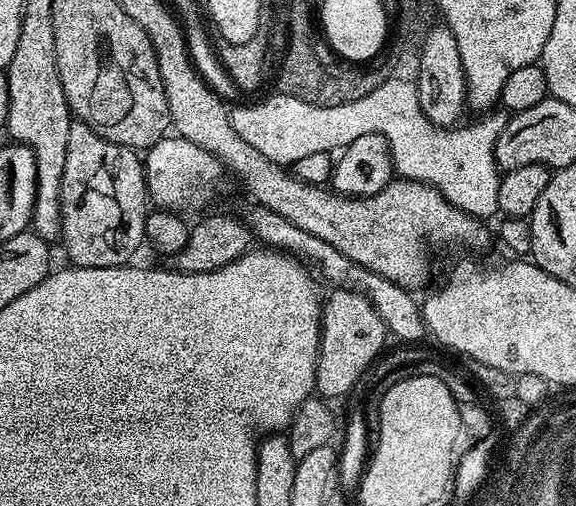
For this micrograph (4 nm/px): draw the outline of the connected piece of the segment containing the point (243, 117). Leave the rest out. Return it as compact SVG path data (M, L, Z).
M396 76L386 77L369 96L360 100L349 101L347 104L331 106L314 106L305 104L305 100L297 100L288 94L272 93L272 98L259 102L256 106L243 106L239 104L231 110L231 127L261 156L269 156L269 160L280 164L293 164L301 160L301 156L309 156L313 152L339 152L343 147L360 136L383 134L389 140L391 158L394 161L395 171L402 178L413 179L416 182L428 182L437 187L455 207L461 208L466 214L473 215L480 220L498 215L498 191L502 171L496 164L496 140L505 130L510 118L510 111L502 108L490 111L483 120L473 124L464 124L448 127L433 125L425 116L420 104L418 85L398 79Z

